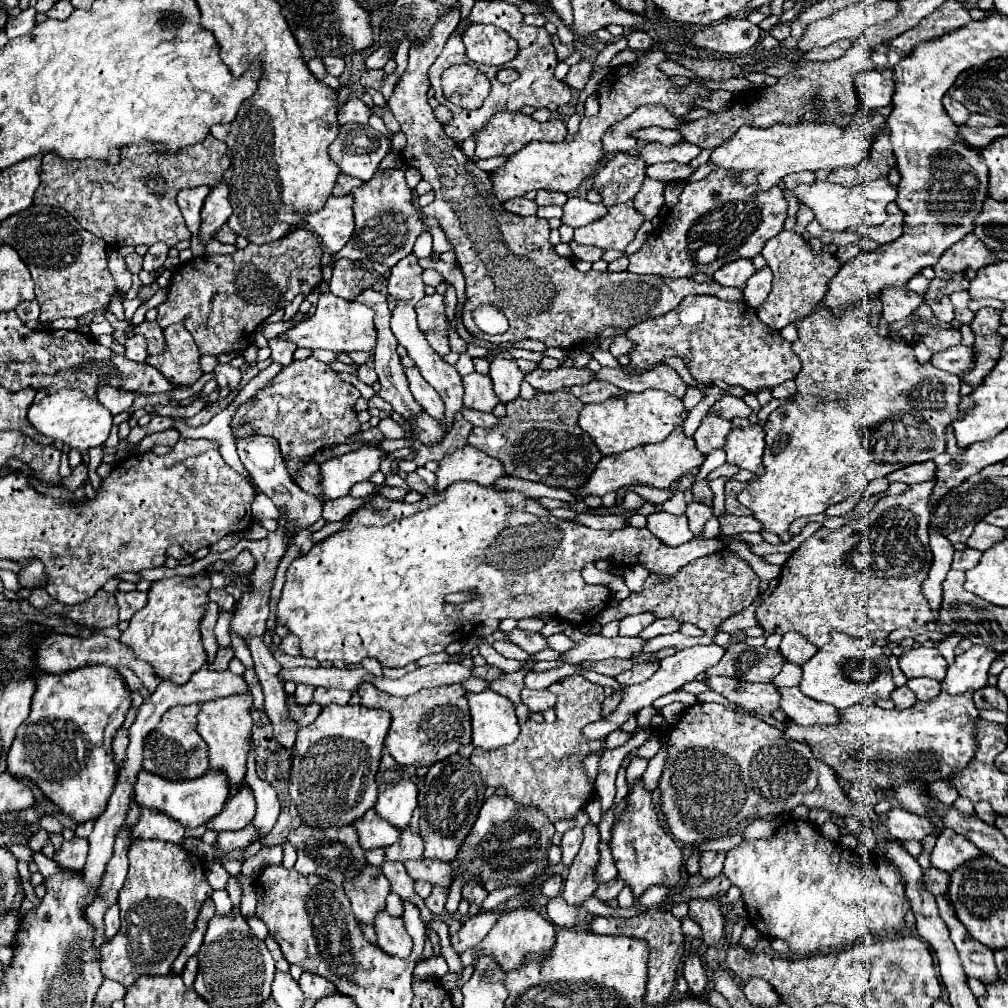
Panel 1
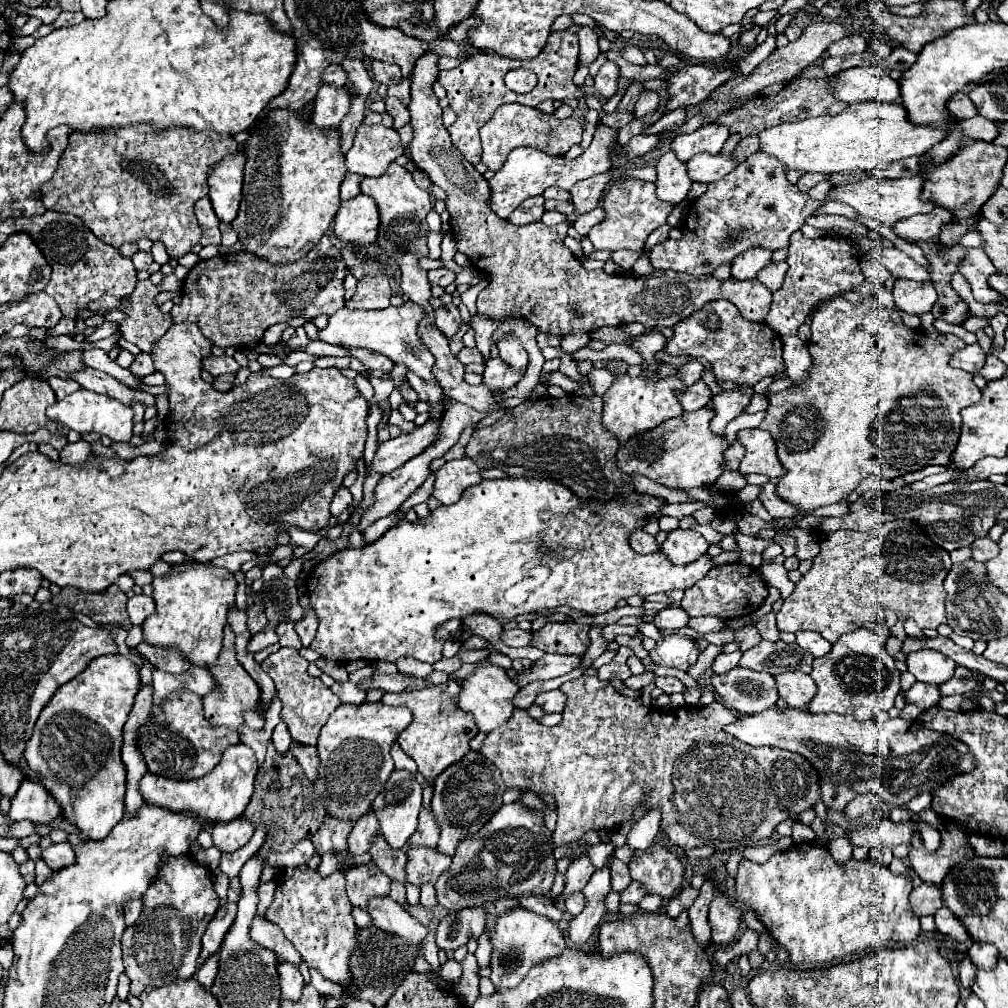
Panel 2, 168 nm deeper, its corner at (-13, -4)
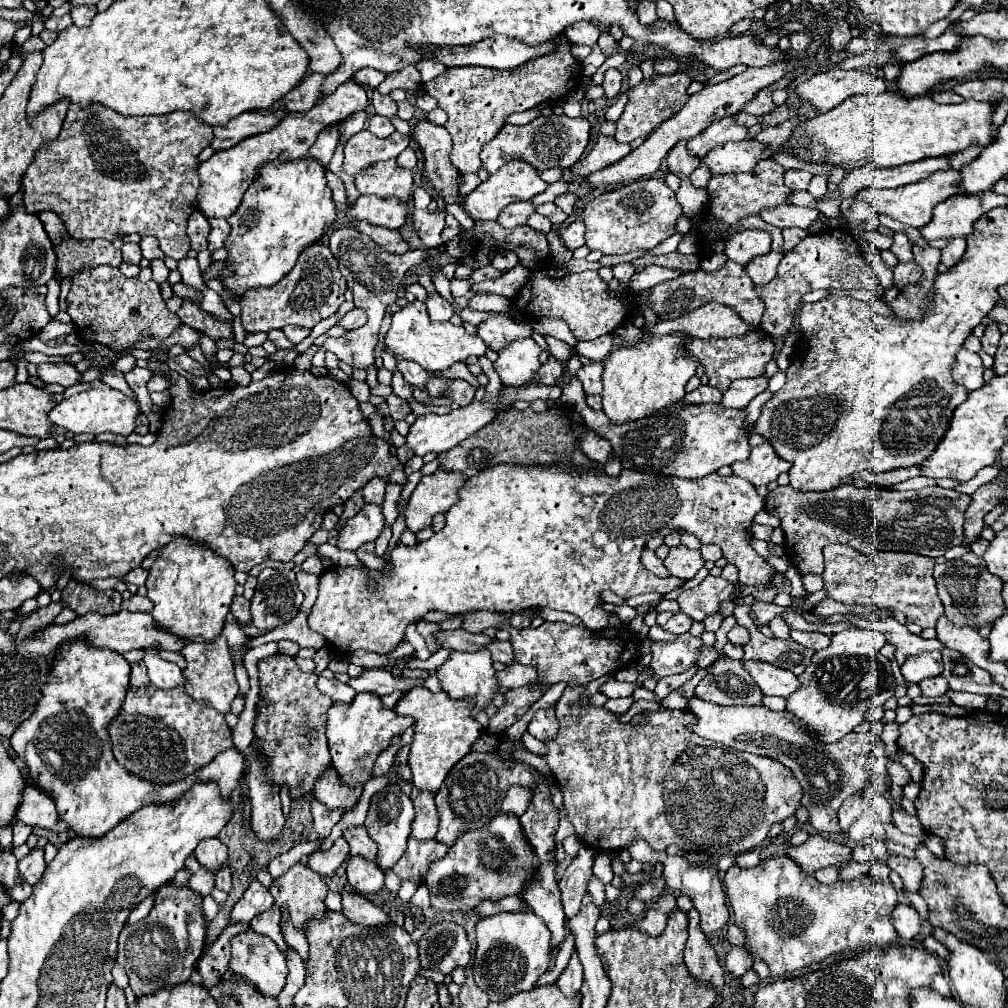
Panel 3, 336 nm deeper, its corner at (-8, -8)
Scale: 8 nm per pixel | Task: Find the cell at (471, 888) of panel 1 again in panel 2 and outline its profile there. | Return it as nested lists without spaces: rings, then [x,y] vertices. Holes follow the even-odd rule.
[[[471,907],[471,909],[463,909],[457,913],[449,913],[437,927],[437,945],[445,951],[455,951],[459,945],[465,945],[469,941],[469,937],[479,937],[483,927],[485,927],[487,915],[485,915],[485,907]]]

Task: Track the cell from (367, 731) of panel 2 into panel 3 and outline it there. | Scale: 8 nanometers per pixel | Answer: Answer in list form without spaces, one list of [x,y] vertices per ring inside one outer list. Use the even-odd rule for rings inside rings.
[[[356,693],[354,701],[350,705],[334,703],[328,709],[326,737],[328,737],[328,747],[330,747],[334,769],[340,773],[342,781],[348,783],[350,787],[368,781],[372,775],[374,761],[390,745],[390,739],[394,735],[402,735],[412,723],[414,723],[414,719],[410,719],[406,715],[398,715],[396,711],[384,707],[384,703],[378,695]]]

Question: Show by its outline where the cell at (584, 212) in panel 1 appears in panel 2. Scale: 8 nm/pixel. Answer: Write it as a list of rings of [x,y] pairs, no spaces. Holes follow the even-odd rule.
[[[597,207],[597,209],[589,211],[589,213],[579,215],[579,217],[577,217],[577,221],[573,223],[573,227],[575,227],[581,235],[587,235],[587,233],[589,233],[589,229],[591,229],[593,225],[601,223],[603,219],[605,219],[605,211],[603,211],[603,207]]]

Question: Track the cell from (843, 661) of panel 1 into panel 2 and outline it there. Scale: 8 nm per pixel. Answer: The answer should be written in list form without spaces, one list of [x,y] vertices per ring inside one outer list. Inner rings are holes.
[[[861,627],[839,637],[827,655],[815,659],[811,677],[817,683],[817,695],[809,705],[811,713],[851,713],[863,721],[893,707],[901,673],[895,667],[895,659],[885,651],[885,639]]]

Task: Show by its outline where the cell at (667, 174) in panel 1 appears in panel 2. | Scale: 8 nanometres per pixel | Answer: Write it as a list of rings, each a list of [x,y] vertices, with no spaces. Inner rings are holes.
[[[701,153],[687,161],[687,175],[691,177],[691,181],[711,183],[711,181],[723,179],[735,167],[737,167],[737,161],[731,155]]]

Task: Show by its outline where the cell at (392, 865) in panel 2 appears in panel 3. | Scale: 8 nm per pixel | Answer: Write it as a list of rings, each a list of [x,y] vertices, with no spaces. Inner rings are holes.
[[[364,825],[344,829],[342,837],[350,845],[350,855],[358,855],[358,857],[364,857],[368,861],[376,861],[376,847],[374,847],[372,839],[368,837]]]

